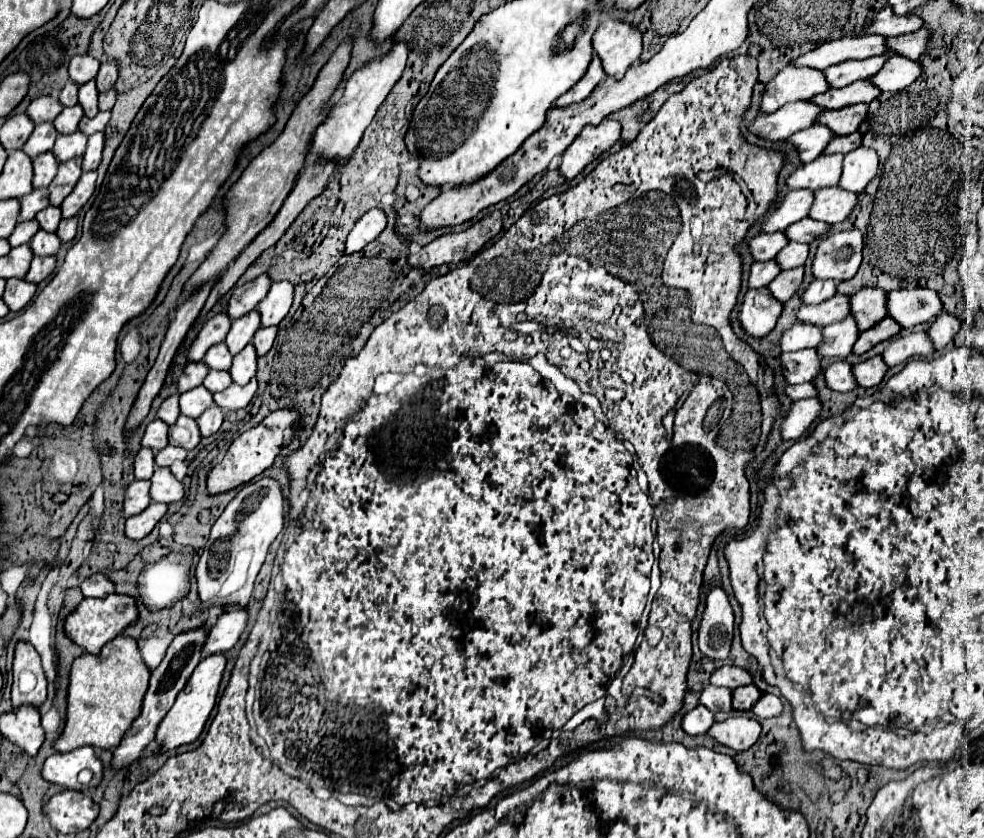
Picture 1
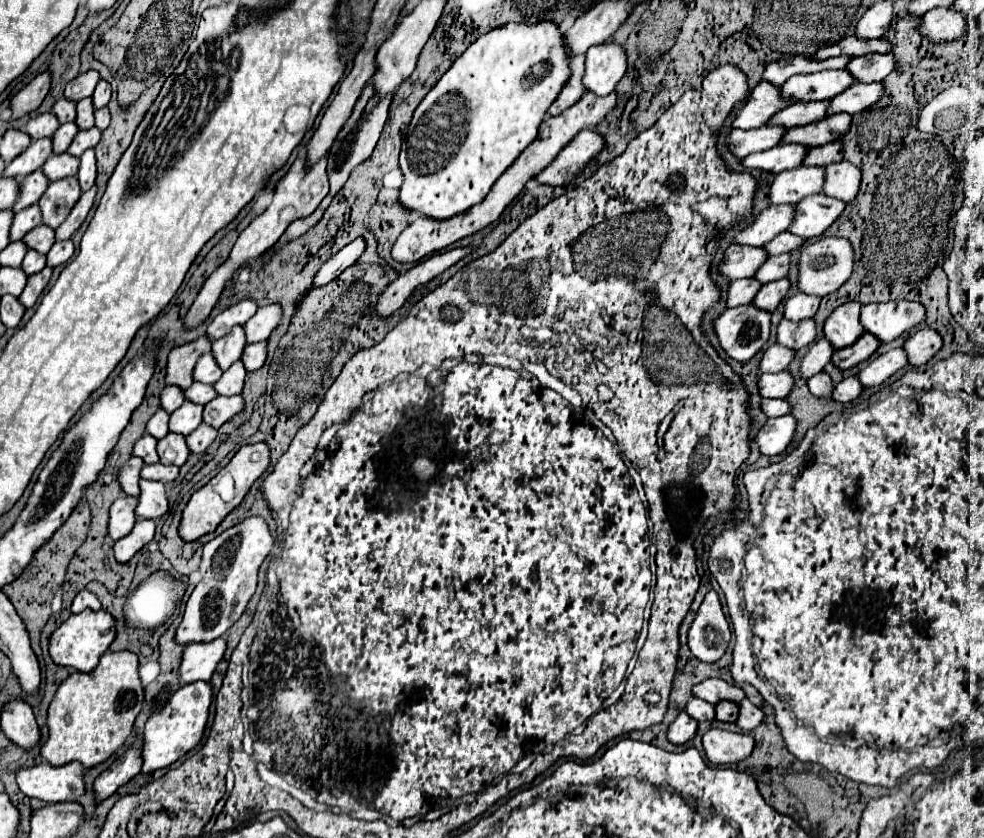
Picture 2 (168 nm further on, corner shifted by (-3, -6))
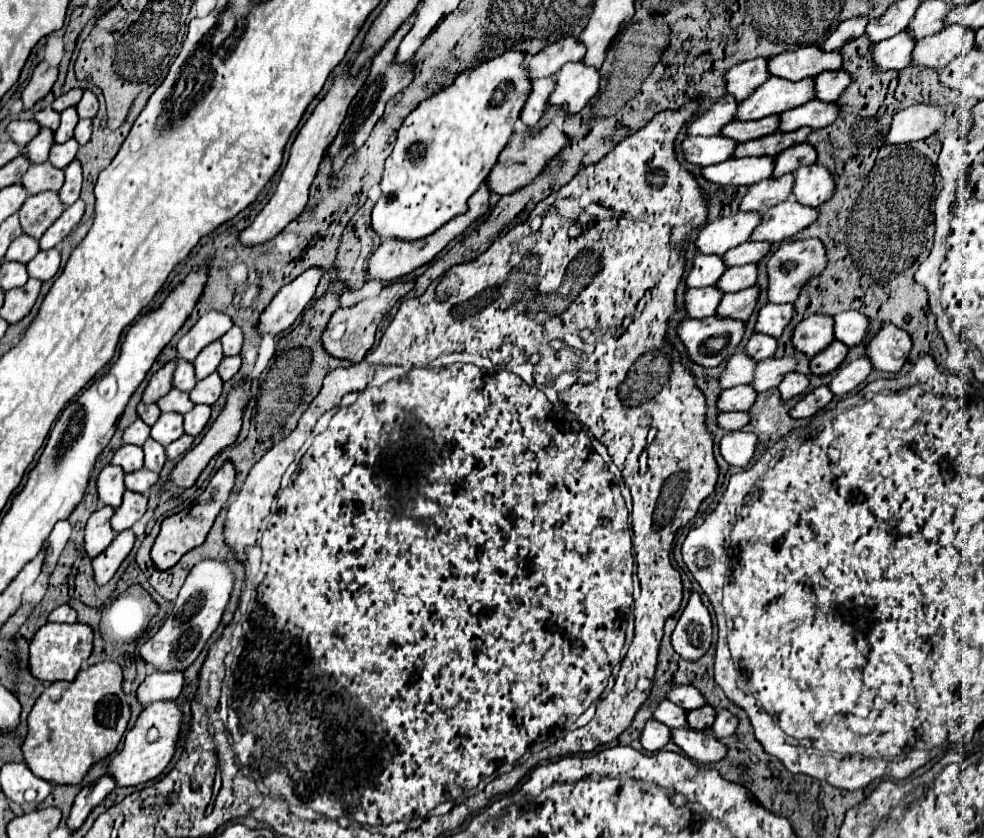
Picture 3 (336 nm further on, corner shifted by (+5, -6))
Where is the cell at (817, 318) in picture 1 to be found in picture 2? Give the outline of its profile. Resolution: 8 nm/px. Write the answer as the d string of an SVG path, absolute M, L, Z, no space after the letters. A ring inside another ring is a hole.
M783 319L777 329L777 343L791 347L791 349L807 347L815 341L815 337L817 337L815 319L805 319L805 321L797 321L797 323Z

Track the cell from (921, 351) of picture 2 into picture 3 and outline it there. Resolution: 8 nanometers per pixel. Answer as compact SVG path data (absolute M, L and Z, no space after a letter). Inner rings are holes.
M883 323L883 327L865 343L865 357L873 369L885 373L897 373L911 349L911 337L895 325Z

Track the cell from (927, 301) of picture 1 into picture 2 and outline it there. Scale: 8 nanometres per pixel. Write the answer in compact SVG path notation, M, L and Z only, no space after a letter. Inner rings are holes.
M895 299L887 303L869 303L861 309L861 323L865 323L865 331L879 337L883 343L909 333L923 321L925 305L919 301Z

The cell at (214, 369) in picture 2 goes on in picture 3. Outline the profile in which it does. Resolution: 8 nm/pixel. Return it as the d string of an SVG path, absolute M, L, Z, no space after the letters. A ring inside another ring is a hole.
M177 361L177 369L173 373L173 387L179 391L189 393L189 389L193 389L193 385L197 383L197 379L193 377L193 365L189 361Z

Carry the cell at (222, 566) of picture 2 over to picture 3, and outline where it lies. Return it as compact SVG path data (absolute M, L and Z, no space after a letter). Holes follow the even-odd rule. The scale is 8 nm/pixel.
M201 561L201 565L193 567L193 573L185 579L173 605L173 615L165 619L161 629L145 645L141 645L139 657L153 665L155 671L185 671L197 659L211 633L219 627L231 589L233 573L225 561Z

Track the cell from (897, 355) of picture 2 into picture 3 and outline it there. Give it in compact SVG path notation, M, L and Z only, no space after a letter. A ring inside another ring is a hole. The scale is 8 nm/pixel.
M865 357L853 359L837 369L837 373L833 375L833 379L827 387L833 393L833 397L843 397L843 395L851 393L855 387L859 387L871 371L873 371L873 367L865 361Z

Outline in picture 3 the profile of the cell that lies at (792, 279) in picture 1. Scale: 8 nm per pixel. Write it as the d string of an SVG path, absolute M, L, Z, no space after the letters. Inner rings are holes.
M749 287L745 291L723 295L719 305L717 305L715 315L719 319L739 319L739 321L745 321L745 319L749 319L749 315L755 309L757 295L759 295L757 287Z

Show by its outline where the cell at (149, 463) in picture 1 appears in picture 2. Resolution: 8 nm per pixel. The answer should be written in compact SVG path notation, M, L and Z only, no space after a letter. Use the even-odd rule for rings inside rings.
M131 457L123 467L121 467L121 473L119 473L119 483L123 487L123 491L127 495L139 495L139 481L141 481L141 469L143 469L145 461L141 461L141 457Z

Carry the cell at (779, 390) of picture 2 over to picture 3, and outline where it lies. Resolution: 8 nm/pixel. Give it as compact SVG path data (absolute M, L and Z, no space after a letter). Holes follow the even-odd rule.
M741 385L741 387L733 387L733 389L725 389L717 395L717 411L725 413L725 411L747 411L749 405L753 405L757 393L753 393L753 389L749 389L749 385Z

